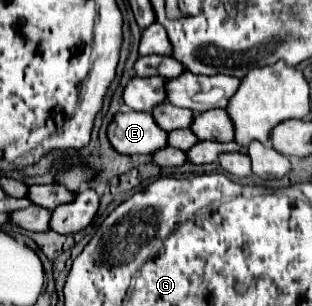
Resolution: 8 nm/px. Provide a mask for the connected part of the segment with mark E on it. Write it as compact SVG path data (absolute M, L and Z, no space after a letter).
M118 111L108 125L110 145L124 155L150 155L166 147L166 131L162 131L150 113Z

